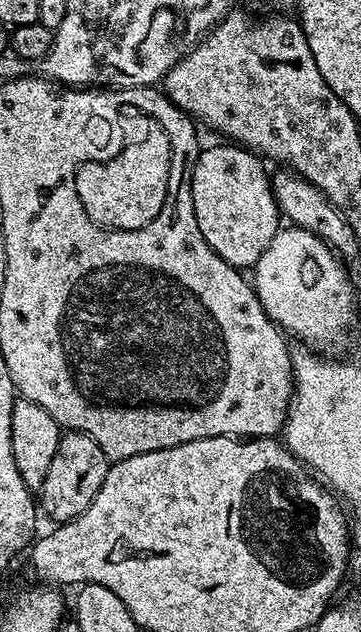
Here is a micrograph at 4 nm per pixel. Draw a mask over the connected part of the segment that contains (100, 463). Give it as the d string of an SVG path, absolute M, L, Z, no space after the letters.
M63 432L56 443L56 455L52 455L48 475L44 475L40 490L41 512L45 516L47 513L54 523L76 519L92 503L96 491L100 491L111 464L110 458L100 451L100 443L96 443L96 439L87 433Z

